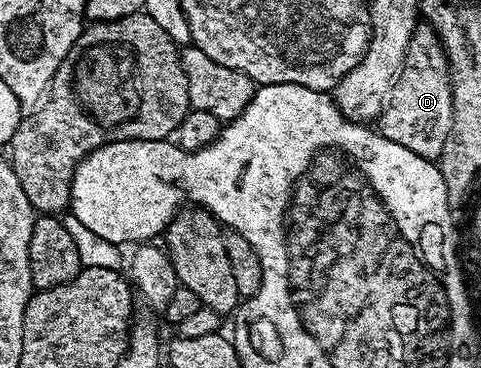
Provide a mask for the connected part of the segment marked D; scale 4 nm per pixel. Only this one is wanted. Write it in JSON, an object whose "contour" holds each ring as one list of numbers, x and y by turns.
{"contour":[[429,25,418,26,413,34,413,39,409,42,409,48,405,54,405,64,401,67,397,84,393,86,389,103,381,112,379,133,383,137,395,141,395,145,403,145,403,149,411,149,411,153,419,153,419,157,436,160,442,149,445,148,445,142,451,133,452,120,453,84,449,73,449,57,445,53,438,32]]}

